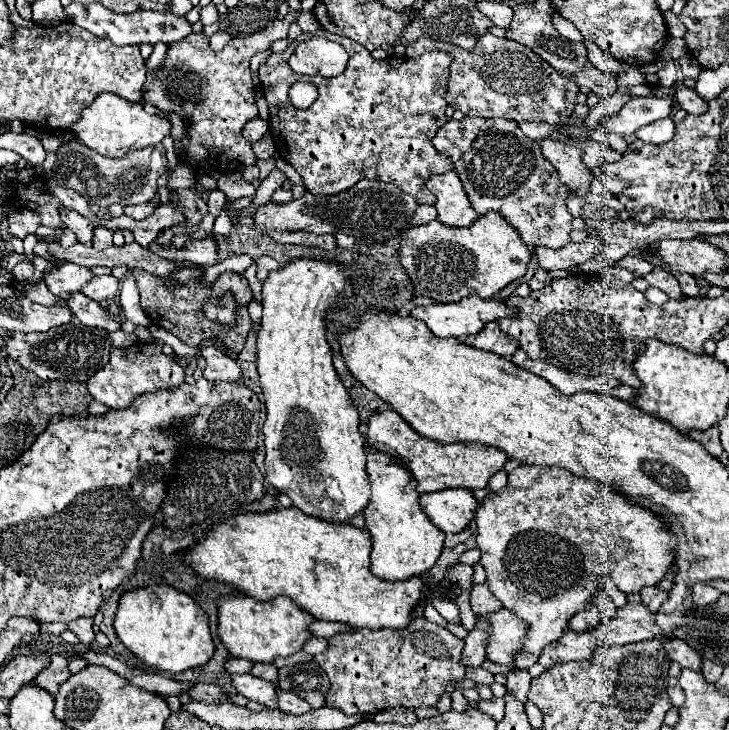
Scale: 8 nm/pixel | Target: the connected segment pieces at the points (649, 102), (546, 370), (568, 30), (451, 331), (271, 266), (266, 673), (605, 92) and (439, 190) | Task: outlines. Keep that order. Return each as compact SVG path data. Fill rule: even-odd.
M636 96L618 112L618 116L610 118L604 124L604 128L618 136L628 136L654 120L668 118L670 112L672 112L672 96L664 96L664 98Z
M516 350L514 356L510 358L518 368L530 370L532 374L548 380L558 392L570 396L576 392L600 392L608 394L612 388L616 388L620 382L612 376L574 376L572 372L568 374L566 370L560 370L544 360L530 360L522 350Z
M554 14L552 20L554 20L554 28L556 28L564 38L574 40L574 42L580 42L580 40L582 40L582 34L574 28L574 24L570 24L570 20L562 18L560 14Z
M470 296L470 298L462 298L460 302L452 302L452 304L432 304L432 306L420 306L420 308L412 308L410 316L416 320L422 320L434 336L438 338L458 338L464 340L470 334L478 334L486 322L498 320L498 318L506 318L506 316L514 316L516 310L508 308L502 300L494 300L494 298L480 298L480 296Z
M260 256L260 258L256 260L256 264L258 264L258 280L260 280L260 282L264 282L264 280L266 280L268 272L272 272L272 270L278 270L278 268L280 268L280 266L278 266L278 262L276 262L272 256Z
M254 664L250 674L258 676L258 678L264 678L268 682L274 682L274 684L278 682L278 668L274 664Z
M596 66L584 68L582 72L574 74L574 82L576 82L580 88L588 88L590 92L594 92L600 100L612 96L612 94L616 92L616 88L618 88L616 76L606 74L606 72L602 72L600 68L596 68Z
M454 170L432 176L426 186L436 196L436 210L440 222L448 226L470 226L478 218L478 212L470 208L470 200Z

